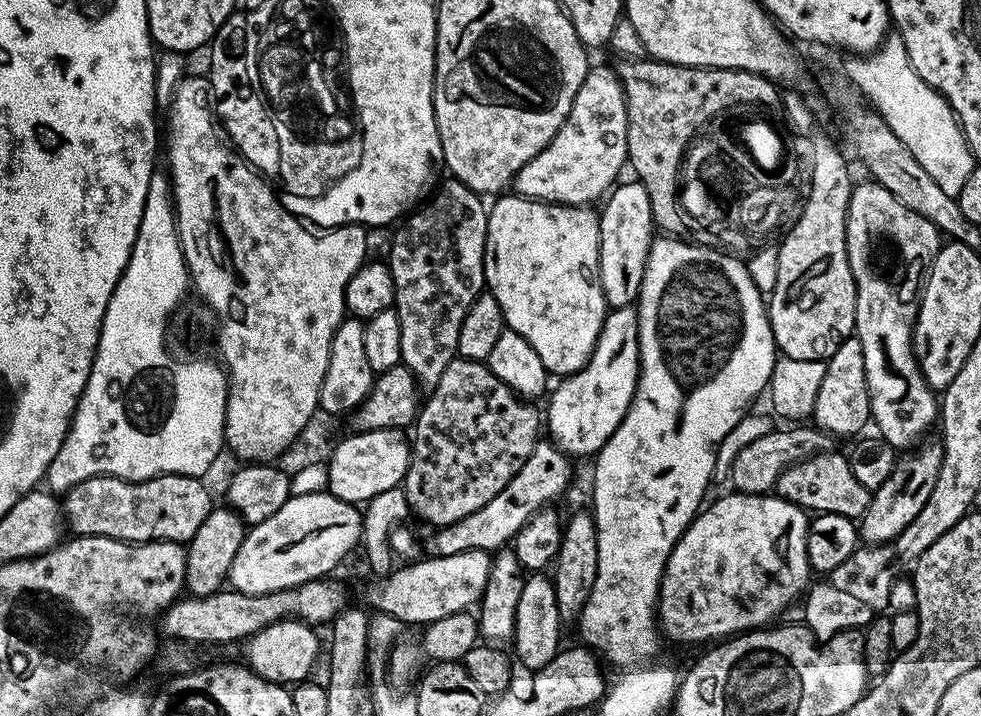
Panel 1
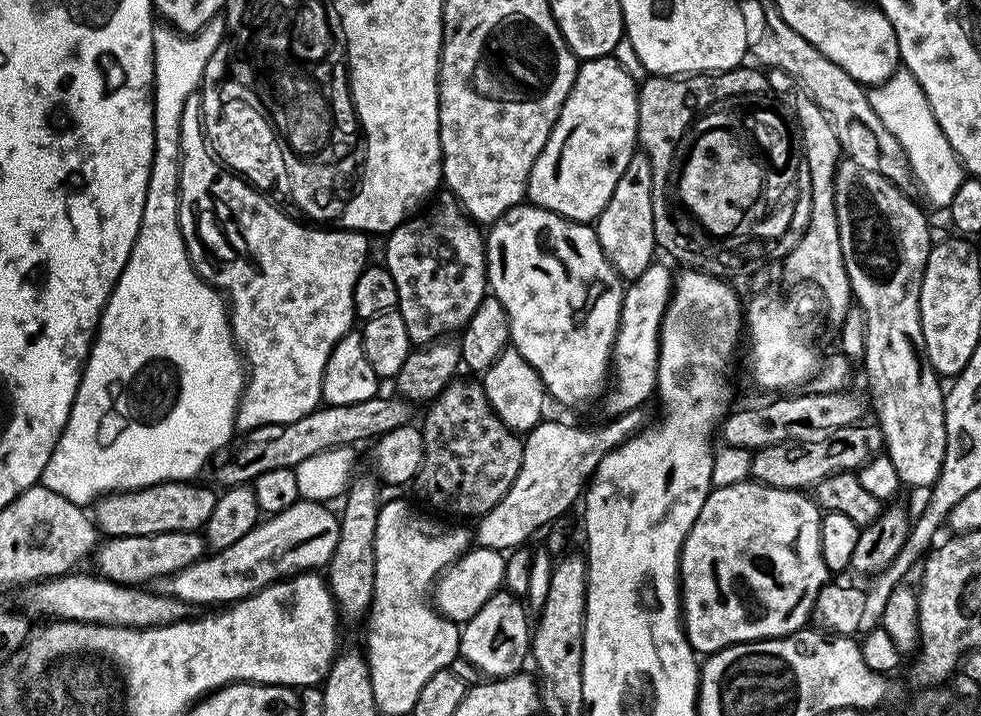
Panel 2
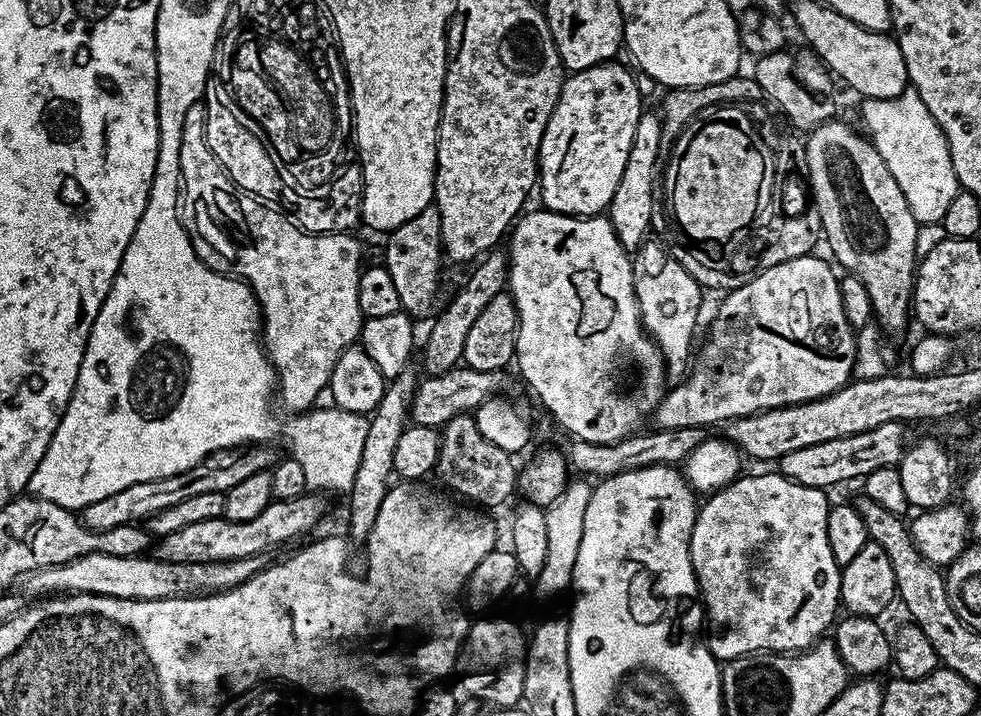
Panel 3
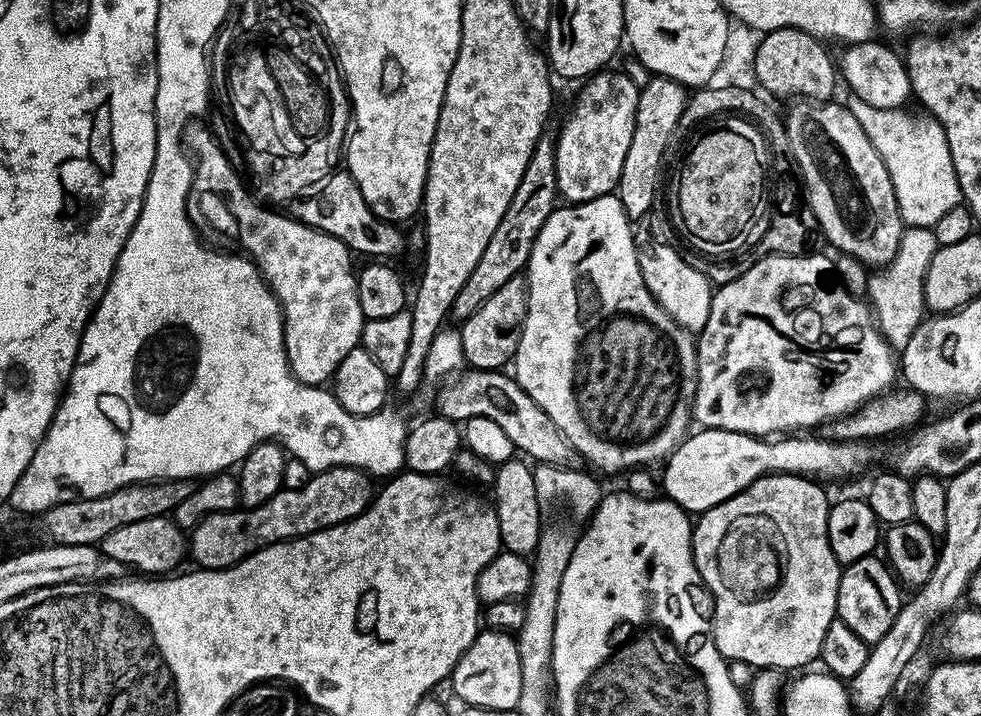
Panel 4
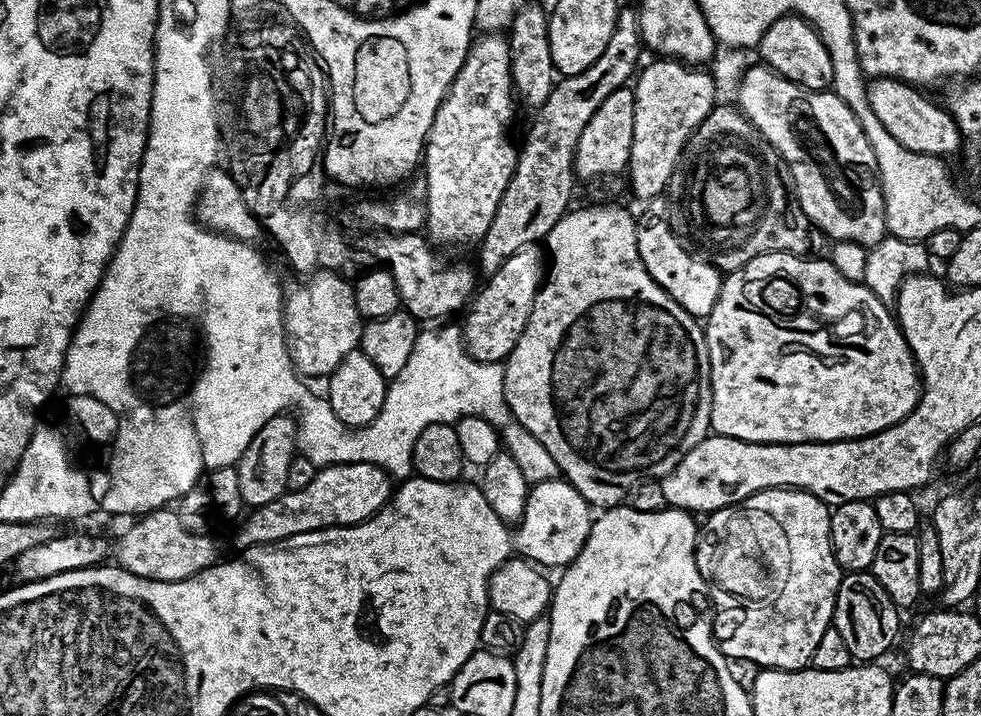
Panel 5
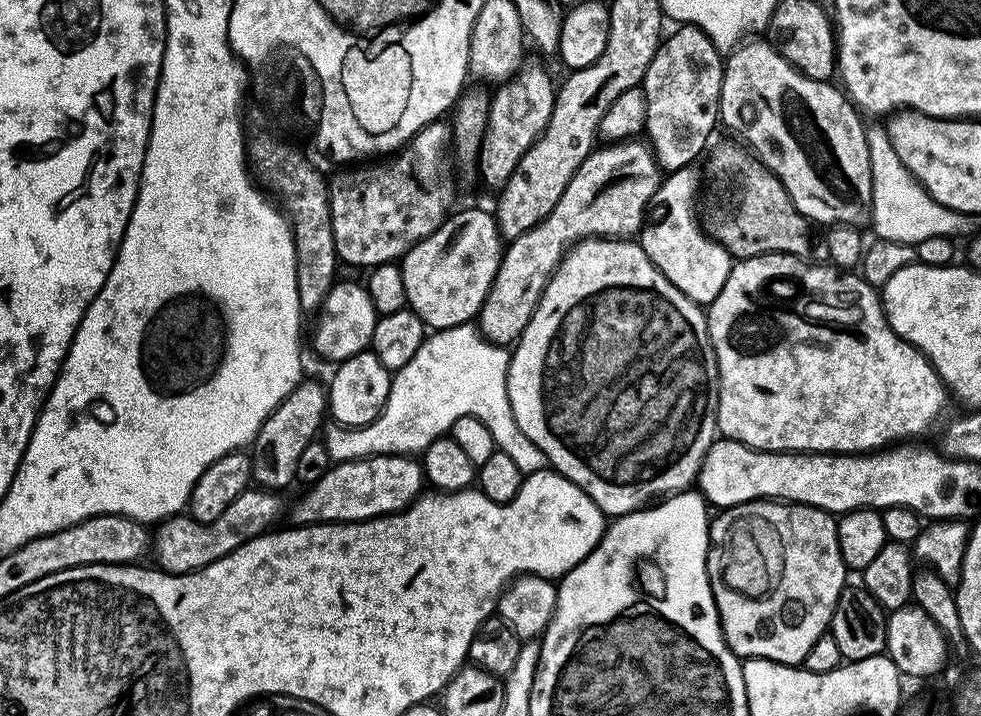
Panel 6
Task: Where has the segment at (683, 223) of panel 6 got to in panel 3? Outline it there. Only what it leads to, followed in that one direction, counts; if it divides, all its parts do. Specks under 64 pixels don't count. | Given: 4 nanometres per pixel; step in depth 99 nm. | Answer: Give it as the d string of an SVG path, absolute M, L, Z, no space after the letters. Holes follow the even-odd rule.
M652 243L641 244L631 257L634 290L640 307L640 322L656 341L669 365L684 363L687 365L693 351L692 335L696 332L696 319L700 316L702 285L672 257L667 247L659 248Z

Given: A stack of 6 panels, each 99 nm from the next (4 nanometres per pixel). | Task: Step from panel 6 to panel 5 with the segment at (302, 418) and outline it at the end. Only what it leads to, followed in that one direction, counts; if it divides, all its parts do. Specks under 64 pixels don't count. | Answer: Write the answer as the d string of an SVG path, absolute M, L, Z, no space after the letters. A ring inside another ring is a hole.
M281 414L270 418L258 434L246 446L235 465L238 474L238 487L242 489L242 498L249 509L260 508L266 502L274 502L282 493L289 491L286 477L290 474L290 462L298 454L298 420L295 415Z

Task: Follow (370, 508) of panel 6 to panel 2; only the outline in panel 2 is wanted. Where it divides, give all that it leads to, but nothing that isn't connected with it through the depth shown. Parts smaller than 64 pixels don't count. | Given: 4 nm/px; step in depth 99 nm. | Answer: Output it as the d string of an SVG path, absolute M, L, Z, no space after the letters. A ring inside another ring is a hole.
M199 531L194 532L167 532L166 534L154 534L153 536L113 536L105 539L97 547L94 553L94 561L98 567L99 575L106 580L113 580L116 584L131 584L144 586L147 580L159 581L165 576L173 576L178 570L190 566L194 561L205 555L206 541Z

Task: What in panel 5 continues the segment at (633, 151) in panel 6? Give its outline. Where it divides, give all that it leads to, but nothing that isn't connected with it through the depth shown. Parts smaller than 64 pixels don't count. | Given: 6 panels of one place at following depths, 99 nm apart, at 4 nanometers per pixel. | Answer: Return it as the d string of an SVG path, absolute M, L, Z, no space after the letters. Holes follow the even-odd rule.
M531 244L522 246L518 254L510 254L510 258L506 258L506 262L502 262L502 266L498 266L498 270L479 285L467 309L468 317L462 323L464 347L475 360L483 364L507 361L518 338L522 338L522 330L526 330L541 283L542 248L540 244Z

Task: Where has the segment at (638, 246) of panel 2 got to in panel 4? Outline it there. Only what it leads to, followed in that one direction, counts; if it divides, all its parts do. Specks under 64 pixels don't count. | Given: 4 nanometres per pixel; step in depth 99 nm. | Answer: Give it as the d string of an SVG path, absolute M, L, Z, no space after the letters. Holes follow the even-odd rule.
M653 75L645 88L640 89L634 134L630 138L630 150L626 150L626 162L622 162L622 174L618 195L628 219L639 222L652 208L656 200L656 179L660 176L660 159L665 159L676 134L676 127L688 104L689 93L685 85L665 76Z

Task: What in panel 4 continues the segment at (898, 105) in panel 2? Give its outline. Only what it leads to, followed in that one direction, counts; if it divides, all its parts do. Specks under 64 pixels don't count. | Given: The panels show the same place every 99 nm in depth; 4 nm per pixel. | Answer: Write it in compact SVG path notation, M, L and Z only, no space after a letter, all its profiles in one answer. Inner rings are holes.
M855 98L849 99L846 106L858 118L858 126L866 130L866 138L870 138L874 150L878 150L894 186L900 217L907 227L931 228L946 210L958 207L962 200L958 174L938 121L926 114L911 116L904 108L870 106L870 102Z

